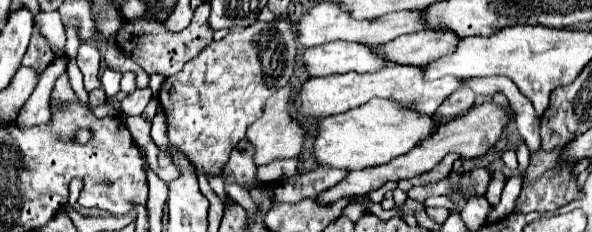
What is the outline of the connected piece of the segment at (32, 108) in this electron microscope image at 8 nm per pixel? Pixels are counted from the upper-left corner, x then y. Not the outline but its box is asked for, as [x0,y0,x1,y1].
[16,57,67,127]

